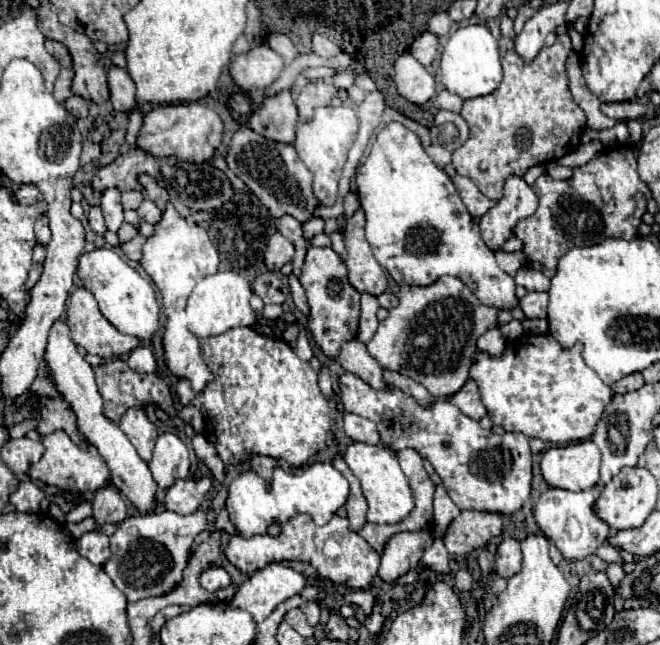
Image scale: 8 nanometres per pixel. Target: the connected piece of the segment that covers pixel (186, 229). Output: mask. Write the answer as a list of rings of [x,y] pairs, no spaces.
[[[168,201],[166,209],[162,211],[162,219],[154,225],[152,237],[146,239],[144,255],[142,255],[140,263],[129,260],[120,246],[113,248],[127,261],[130,267],[140,273],[142,277],[147,277],[152,283],[156,291],[156,297],[158,297],[158,305],[160,305],[161,325],[164,323],[162,311],[162,305],[164,305],[166,333],[164,333],[162,343],[164,343],[164,357],[166,357],[166,363],[168,363],[170,371],[176,377],[188,379],[192,383],[194,391],[202,391],[206,387],[206,383],[212,379],[212,373],[202,359],[198,337],[186,325],[186,311],[184,309],[186,309],[186,301],[188,301],[194,285],[200,279],[204,279],[208,275],[214,275],[218,271],[218,263],[220,263],[218,251],[212,245],[206,229],[200,223],[194,223],[194,225],[188,223],[188,219],[178,215],[174,205]]]

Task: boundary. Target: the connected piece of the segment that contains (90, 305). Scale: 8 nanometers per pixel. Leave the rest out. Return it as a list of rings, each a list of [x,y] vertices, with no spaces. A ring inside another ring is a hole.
[[[78,287],[72,295],[70,295],[70,303],[66,309],[66,323],[70,327],[70,337],[76,345],[84,347],[88,353],[92,355],[100,355],[104,359],[112,359],[112,357],[120,357],[124,353],[130,353],[132,349],[136,349],[140,345],[140,339],[132,337],[132,335],[124,335],[120,333],[108,319],[104,319],[104,315],[98,309],[98,303],[94,299],[94,295],[90,291],[86,291],[84,287]]]

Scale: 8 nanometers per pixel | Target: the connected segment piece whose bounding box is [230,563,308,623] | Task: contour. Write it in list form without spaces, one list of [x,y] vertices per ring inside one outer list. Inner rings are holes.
[[[272,563],[262,571],[256,571],[234,595],[230,605],[248,609],[254,621],[264,621],[280,603],[302,593],[306,589],[306,577],[300,571]]]

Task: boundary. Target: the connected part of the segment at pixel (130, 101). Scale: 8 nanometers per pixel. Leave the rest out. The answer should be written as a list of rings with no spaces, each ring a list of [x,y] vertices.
[[[112,67],[108,71],[108,85],[110,85],[110,101],[116,111],[130,113],[136,109],[136,85],[126,69]]]

